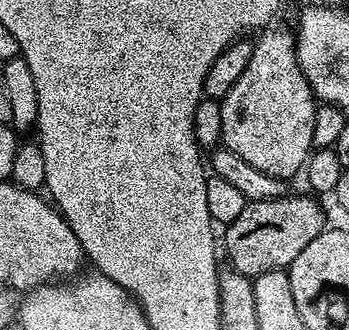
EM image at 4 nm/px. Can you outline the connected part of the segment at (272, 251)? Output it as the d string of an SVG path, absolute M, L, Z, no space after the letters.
M284 195L265 199L264 201L248 201L245 211L233 219L233 223L226 226L221 237L221 245L227 248L227 257L231 260L230 268L234 272L254 279L257 275L265 275L265 271L287 269L321 235L325 228L323 209L316 198L290 197Z

